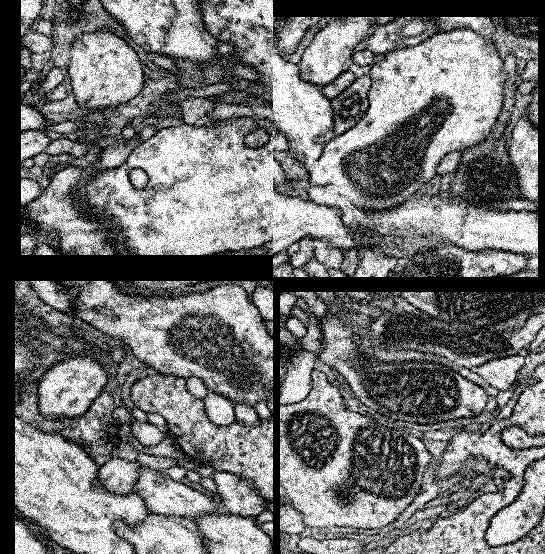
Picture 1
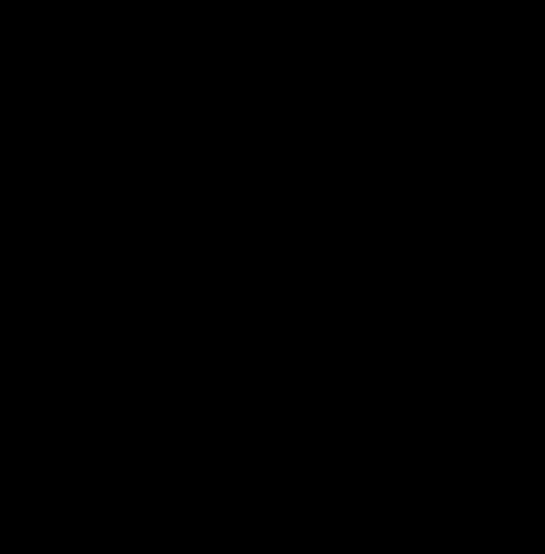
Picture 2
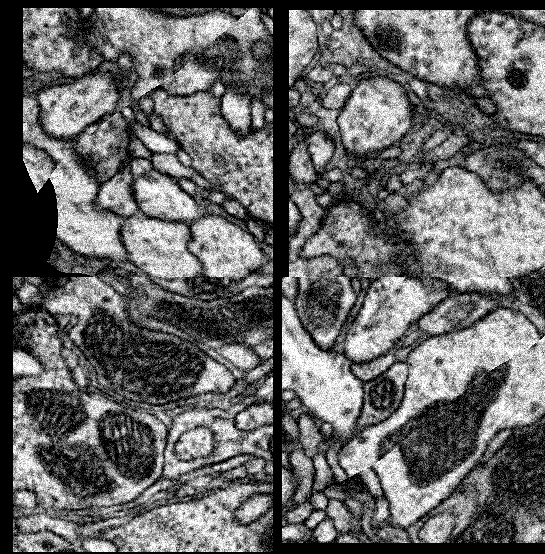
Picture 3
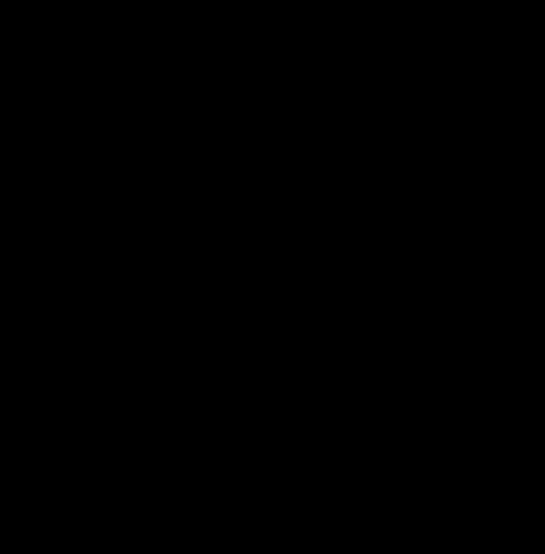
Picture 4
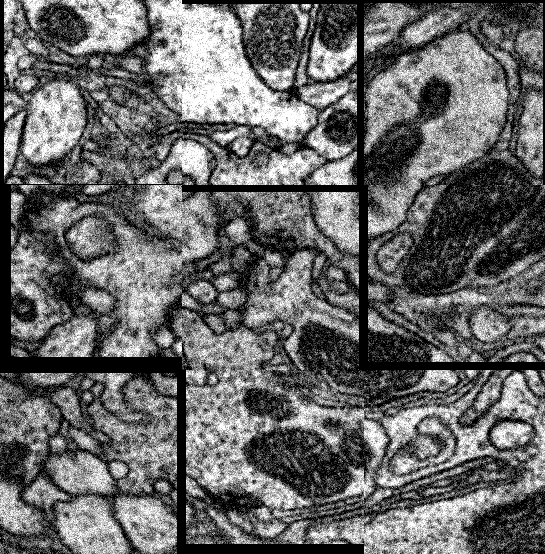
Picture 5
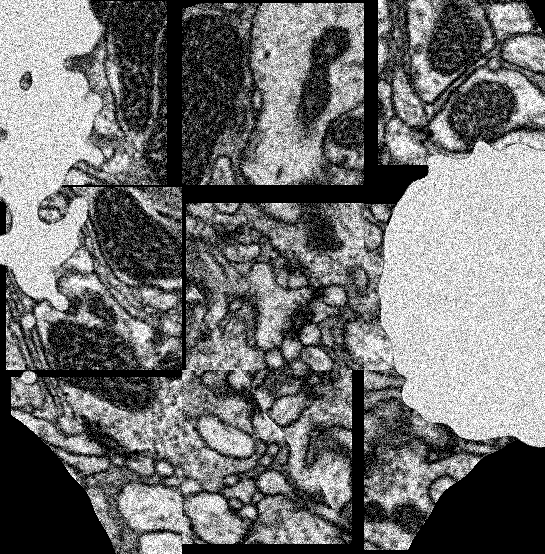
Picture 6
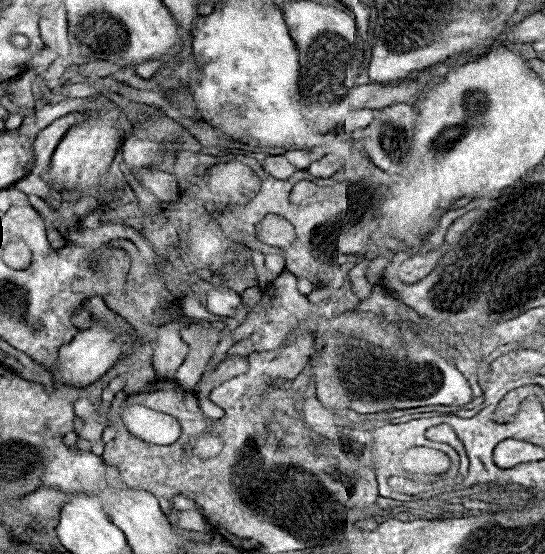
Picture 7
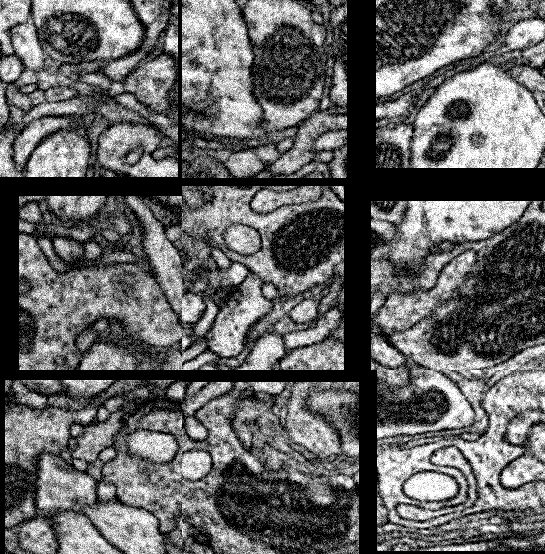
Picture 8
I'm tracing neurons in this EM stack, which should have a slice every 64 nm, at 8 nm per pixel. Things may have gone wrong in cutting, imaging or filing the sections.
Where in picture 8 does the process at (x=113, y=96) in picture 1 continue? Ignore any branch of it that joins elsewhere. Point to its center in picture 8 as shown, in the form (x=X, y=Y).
(x=54, y=172)

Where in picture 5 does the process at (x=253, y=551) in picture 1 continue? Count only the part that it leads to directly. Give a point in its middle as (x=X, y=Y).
(x=152, y=529)

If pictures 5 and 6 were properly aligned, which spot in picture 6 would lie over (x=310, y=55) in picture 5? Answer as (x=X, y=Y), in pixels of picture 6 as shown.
(x=445, y=93)

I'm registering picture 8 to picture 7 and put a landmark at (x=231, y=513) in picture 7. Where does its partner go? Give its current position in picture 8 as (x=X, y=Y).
(x=222, y=532)

